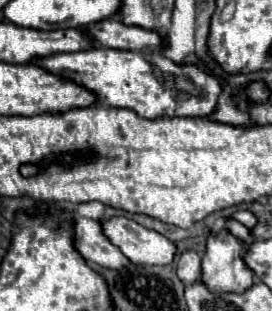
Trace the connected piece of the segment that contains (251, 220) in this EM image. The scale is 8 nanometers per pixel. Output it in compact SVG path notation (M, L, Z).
M238 210L238 212L234 212L234 214L230 214L230 218L234 218L234 220L238 220L240 224L244 224L246 228L254 228L254 224L256 224L256 218L254 218L254 214L252 212L246 212L246 210Z

